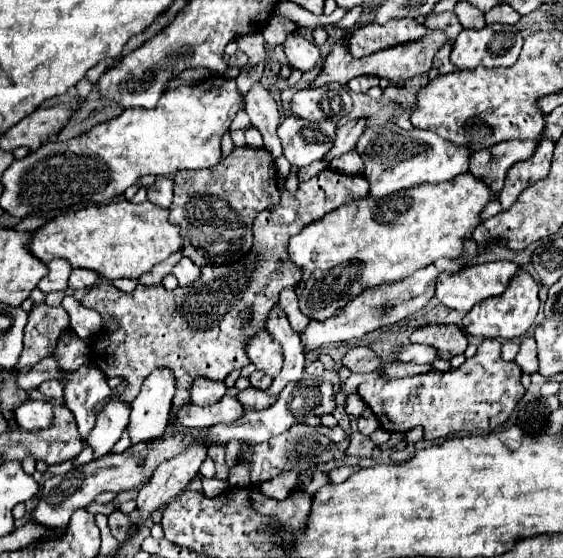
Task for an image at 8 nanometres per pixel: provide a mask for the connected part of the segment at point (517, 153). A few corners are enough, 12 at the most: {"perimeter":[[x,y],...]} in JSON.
{"perimeter":[[508,141],[474,151],[468,171],[490,183],[504,187],[514,163],[528,159],[538,143]]}

